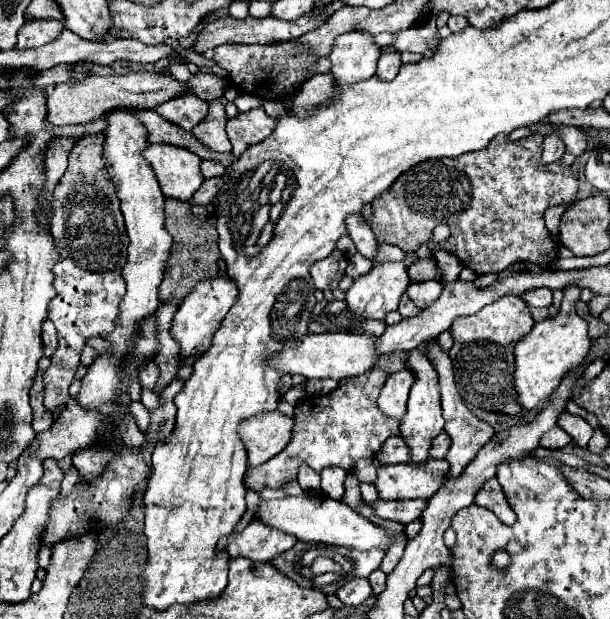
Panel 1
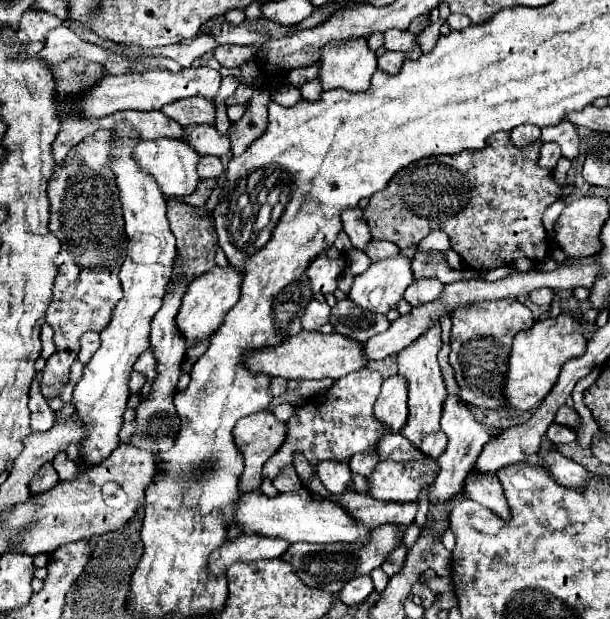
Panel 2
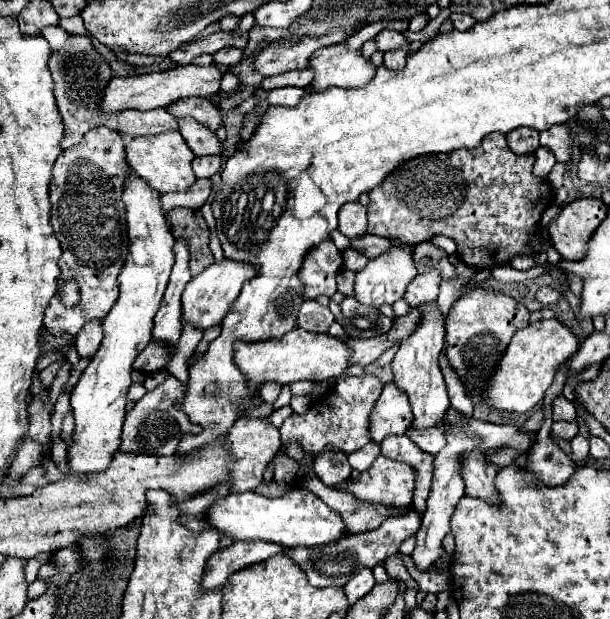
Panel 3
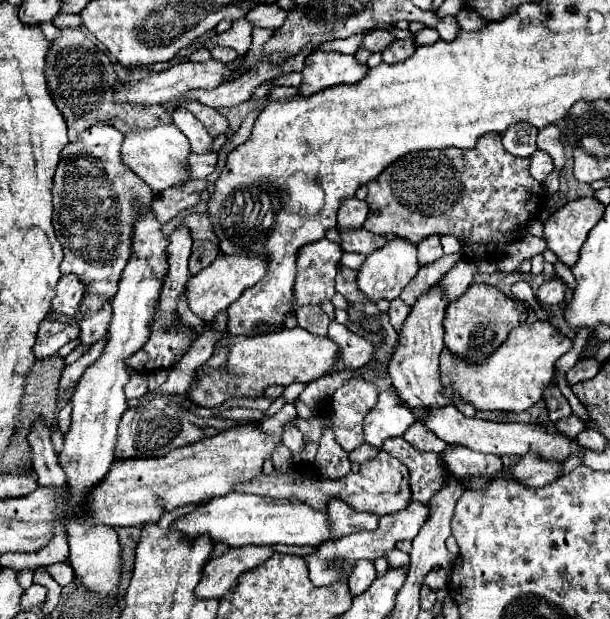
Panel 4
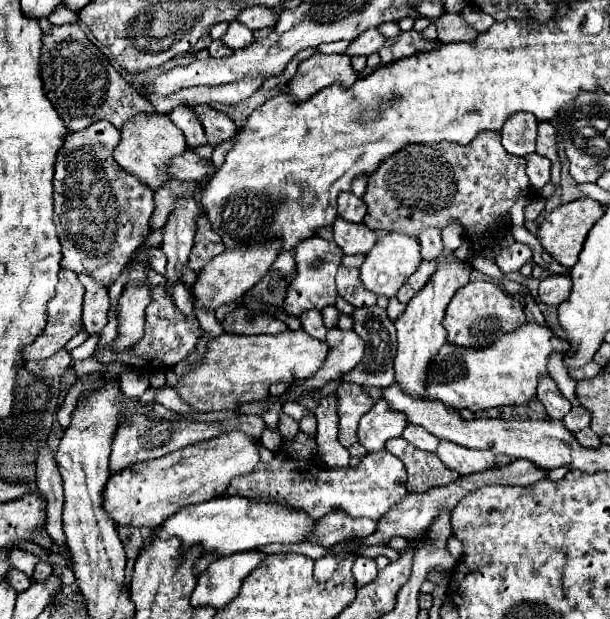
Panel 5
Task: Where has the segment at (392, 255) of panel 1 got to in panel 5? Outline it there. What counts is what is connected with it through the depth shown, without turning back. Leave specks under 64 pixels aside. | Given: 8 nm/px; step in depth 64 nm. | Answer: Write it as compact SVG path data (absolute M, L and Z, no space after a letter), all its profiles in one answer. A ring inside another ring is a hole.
M336 218L332 228L334 228L334 242L344 250L344 254L366 254L378 240L378 232L370 230L366 224L354 224Z

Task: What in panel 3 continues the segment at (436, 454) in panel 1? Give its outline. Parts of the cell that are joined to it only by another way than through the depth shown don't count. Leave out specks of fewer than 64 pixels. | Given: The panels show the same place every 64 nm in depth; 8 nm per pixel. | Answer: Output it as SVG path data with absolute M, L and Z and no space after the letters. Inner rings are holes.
M408 428L406 438L410 438L418 448L422 448L424 452L434 454L434 456L436 456L436 452L440 452L440 450L444 448L444 444L446 444L446 438L444 438L442 432L436 430L436 428L424 428L424 430L420 430L420 428Z

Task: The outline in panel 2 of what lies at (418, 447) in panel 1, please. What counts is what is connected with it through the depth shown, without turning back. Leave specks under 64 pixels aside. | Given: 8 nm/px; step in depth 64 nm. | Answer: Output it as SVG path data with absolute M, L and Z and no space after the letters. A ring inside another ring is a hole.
M440 322L432 324L432 328L428 328L426 334L422 334L418 340L414 340L410 346L406 346L404 350L398 352L398 374L402 378L406 378L408 384L408 424L406 428L400 432L402 436L406 436L408 440L412 440L414 446L420 446L420 440L430 434L440 430L440 416L442 416L442 408L446 402L446 388L444 388L444 378L436 360L436 354L442 348L442 340L440 340Z

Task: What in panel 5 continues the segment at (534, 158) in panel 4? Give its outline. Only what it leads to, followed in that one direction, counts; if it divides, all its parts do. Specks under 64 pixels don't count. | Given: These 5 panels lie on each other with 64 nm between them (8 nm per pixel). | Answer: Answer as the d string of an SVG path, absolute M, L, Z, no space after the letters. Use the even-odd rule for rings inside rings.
M536 152L524 156L526 160L526 174L530 178L530 186L534 188L534 192L542 192L544 184L550 180L550 168L552 168L552 162L544 156L538 156Z

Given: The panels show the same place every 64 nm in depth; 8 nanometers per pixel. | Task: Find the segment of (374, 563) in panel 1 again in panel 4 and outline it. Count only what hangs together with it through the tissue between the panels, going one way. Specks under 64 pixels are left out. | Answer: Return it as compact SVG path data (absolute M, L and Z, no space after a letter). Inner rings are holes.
M410 502L404 510L396 512L396 514L388 514L380 518L380 524L374 532L358 532L358 534L350 534L344 536L340 540L328 540L322 542L318 546L318 552L314 556L306 556L308 568L310 568L310 580L314 586L326 586L336 582L338 578L344 578L350 570L352 564L360 558L368 558L368 560L376 560L380 556L386 556L386 552L390 552L394 548L394 544L398 540L414 540L414 536L420 532L420 528L426 524L430 516L430 506L422 504L422 502Z

